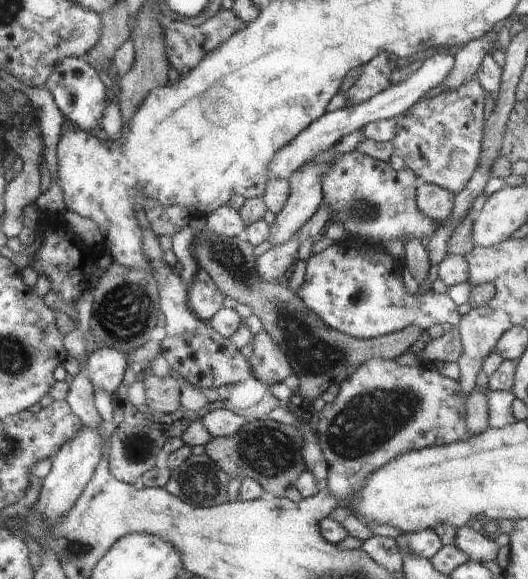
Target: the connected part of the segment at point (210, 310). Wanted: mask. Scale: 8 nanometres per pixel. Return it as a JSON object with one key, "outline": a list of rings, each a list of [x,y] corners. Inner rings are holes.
{"outline":[[[195,279],[192,290],[187,294],[187,304],[191,312],[204,323],[209,322],[223,308],[223,300],[224,296],[212,280],[200,282]]]}

